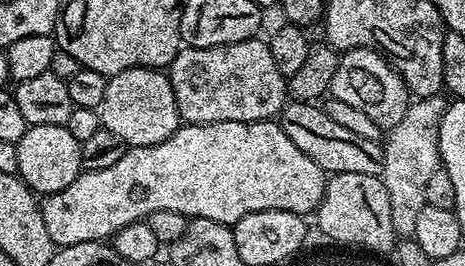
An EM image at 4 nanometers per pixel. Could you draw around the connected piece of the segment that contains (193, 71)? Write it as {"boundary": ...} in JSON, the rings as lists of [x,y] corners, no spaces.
{"boundary":[[[253,38],[213,48],[181,47],[166,69],[168,80],[174,86],[174,98],[178,102],[181,121],[190,124],[209,124],[210,122],[254,122],[279,117],[289,99],[285,76],[274,66],[267,43]]]}

